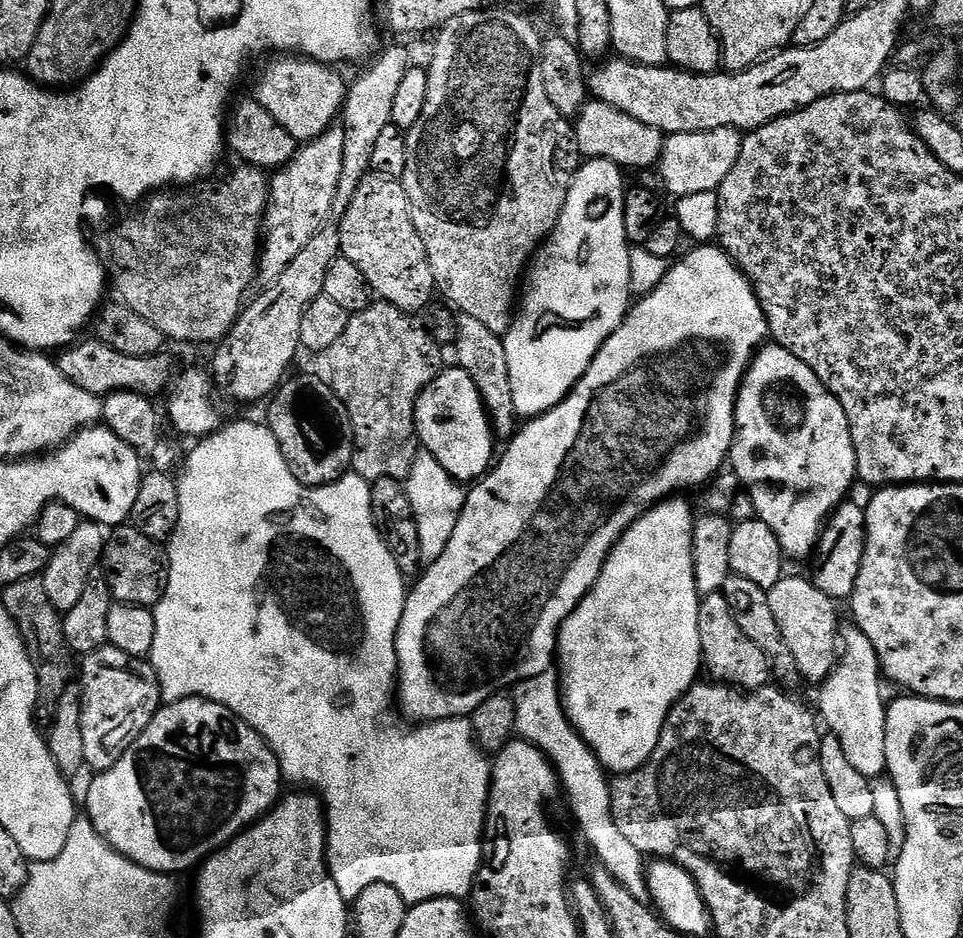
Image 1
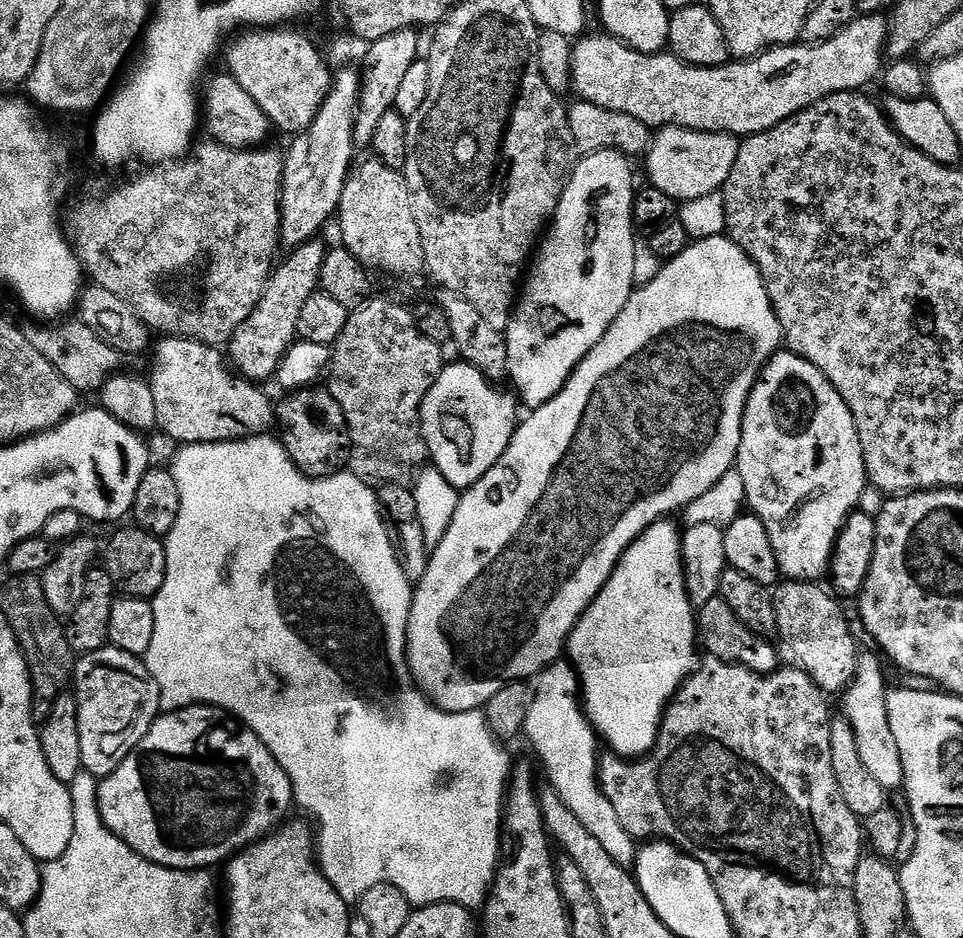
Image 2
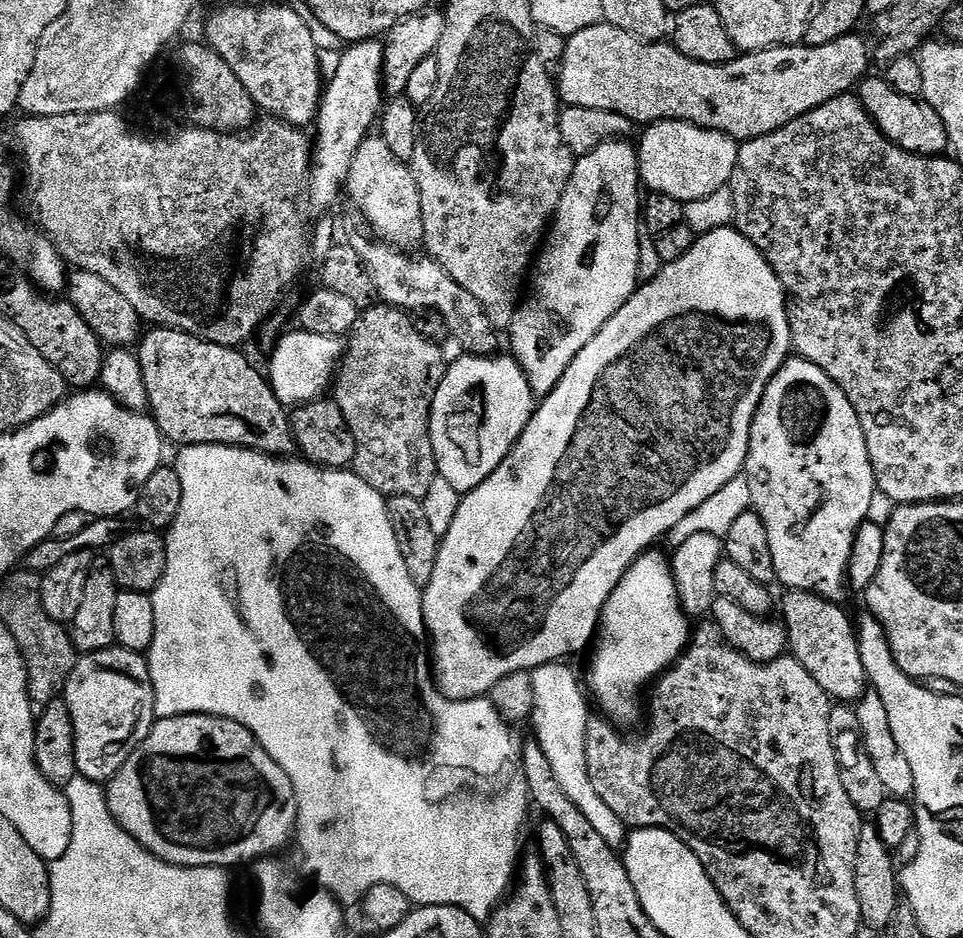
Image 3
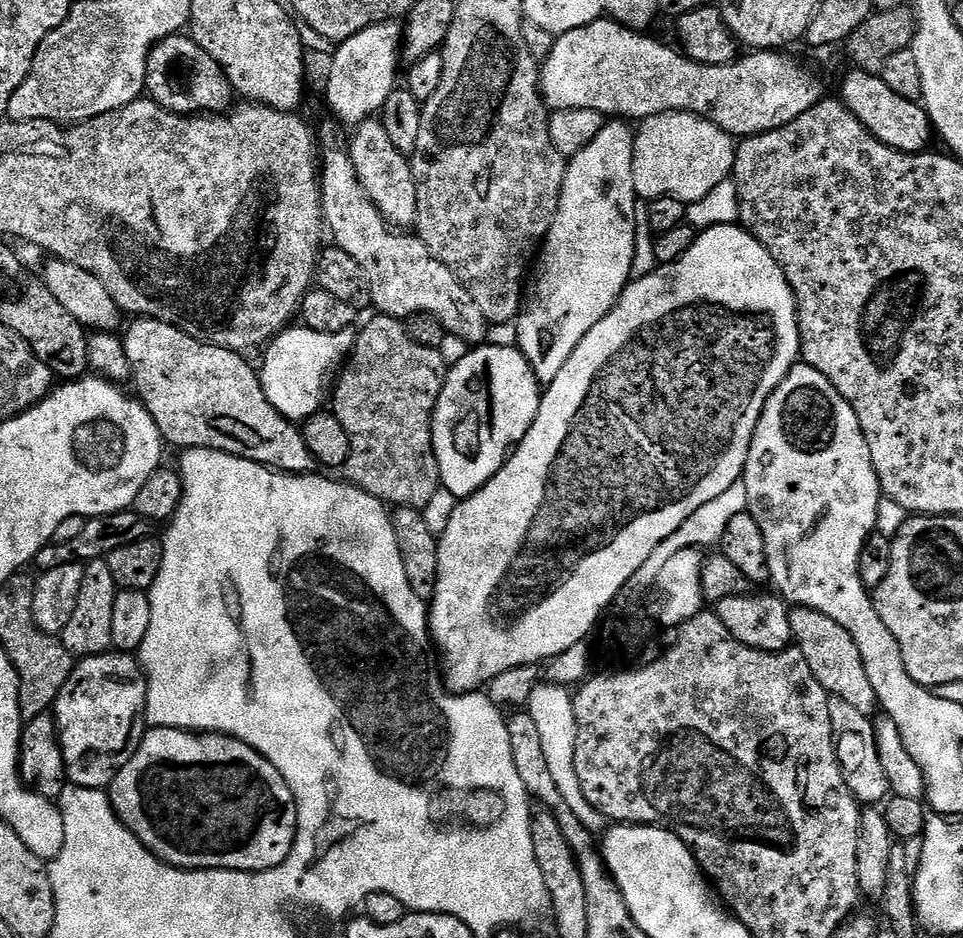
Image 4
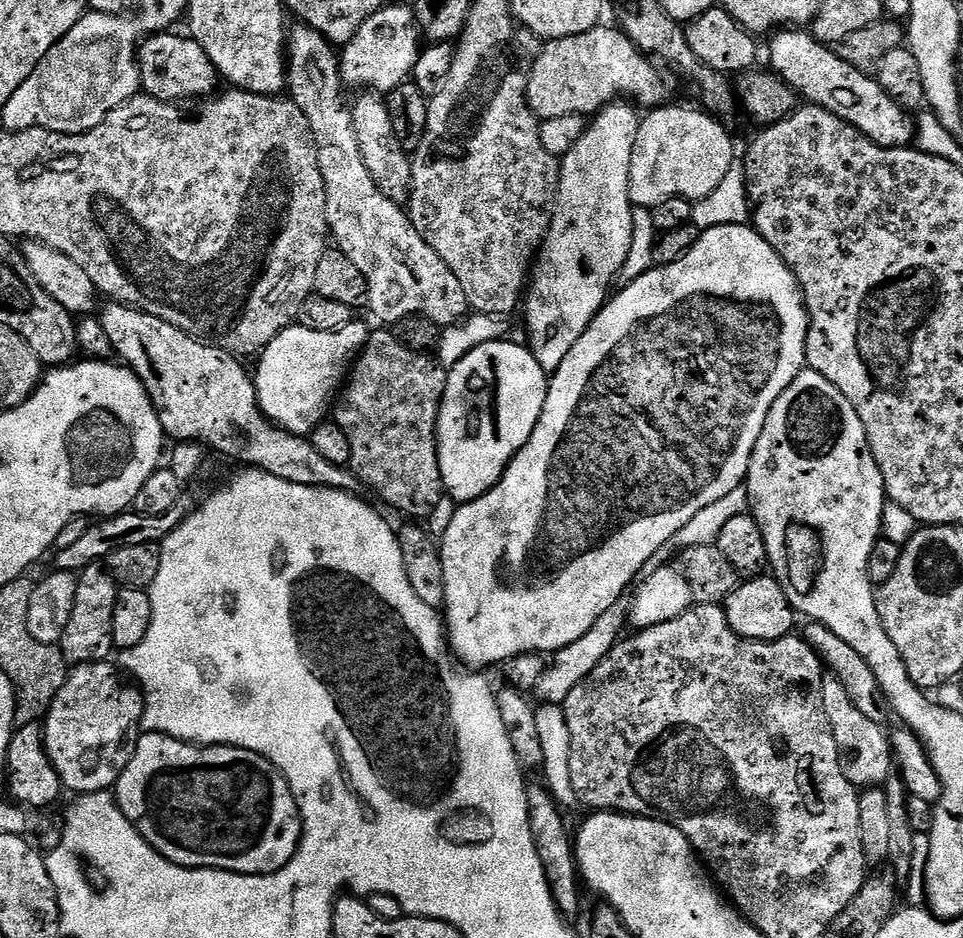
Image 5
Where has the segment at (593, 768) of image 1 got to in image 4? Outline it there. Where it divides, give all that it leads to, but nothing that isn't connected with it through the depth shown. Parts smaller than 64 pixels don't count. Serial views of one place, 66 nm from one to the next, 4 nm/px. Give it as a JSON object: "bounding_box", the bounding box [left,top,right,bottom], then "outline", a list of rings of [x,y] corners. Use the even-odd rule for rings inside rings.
{"bounding_box":[526,682,606,834],"outline":[[[551,682],[537,684],[534,694],[530,694],[526,711],[538,722],[538,731],[542,738],[542,747],[546,753],[548,765],[558,790],[562,790],[562,798],[566,798],[566,806],[578,814],[583,824],[592,829],[593,833],[600,834],[605,831],[606,821],[604,815],[590,802],[586,802],[586,794],[582,794],[582,786],[578,786],[578,770],[574,770],[574,748],[578,742],[578,722],[574,718],[572,705],[573,693],[565,685]]]}

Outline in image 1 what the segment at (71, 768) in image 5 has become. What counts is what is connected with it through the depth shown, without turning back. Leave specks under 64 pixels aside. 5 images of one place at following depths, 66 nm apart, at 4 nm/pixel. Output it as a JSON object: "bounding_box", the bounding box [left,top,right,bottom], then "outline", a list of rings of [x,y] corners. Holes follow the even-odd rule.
{"bounding_box":[82,646,162,773],"outline":[[[105,646],[96,652],[87,653],[82,660],[82,695],[84,698],[84,737],[86,738],[86,764],[97,773],[105,772],[150,726],[154,714],[162,706],[160,698],[160,683],[156,671],[147,659],[131,656],[118,648]]]}

